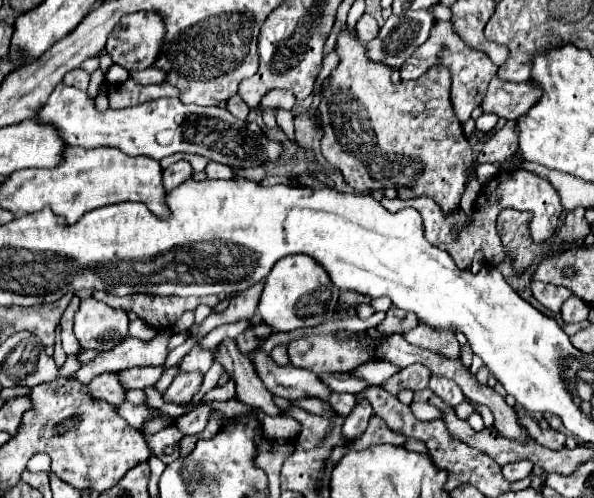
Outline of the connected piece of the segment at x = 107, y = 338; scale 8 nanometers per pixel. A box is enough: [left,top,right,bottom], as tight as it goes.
[74,297,128,351]

